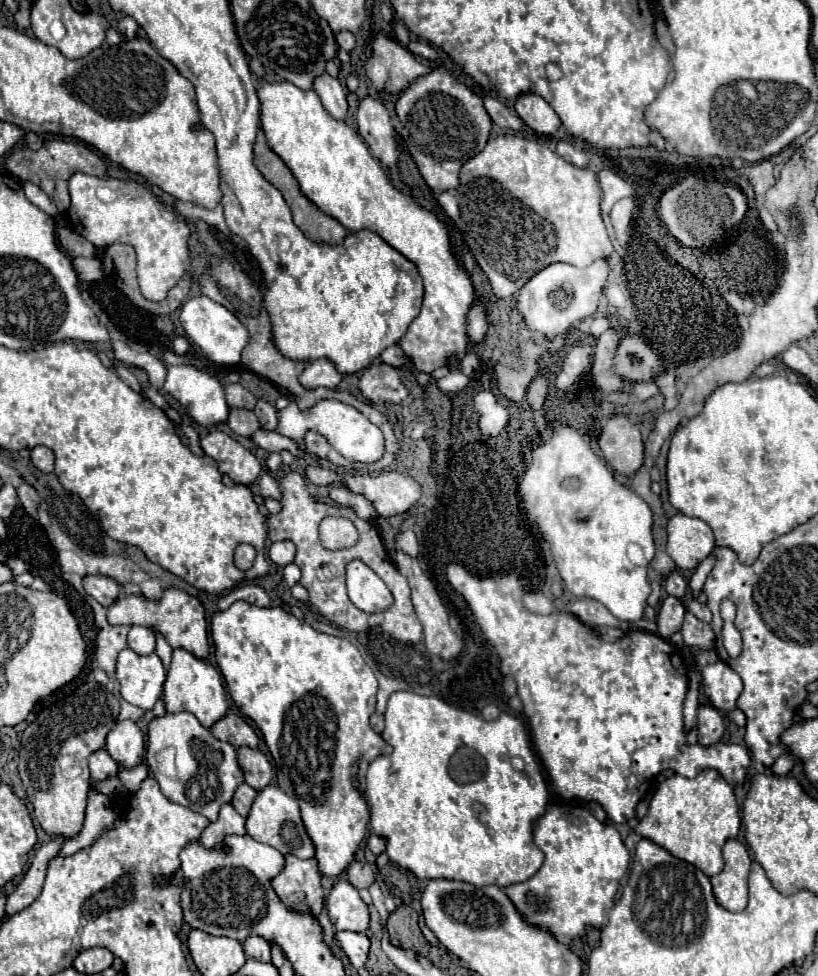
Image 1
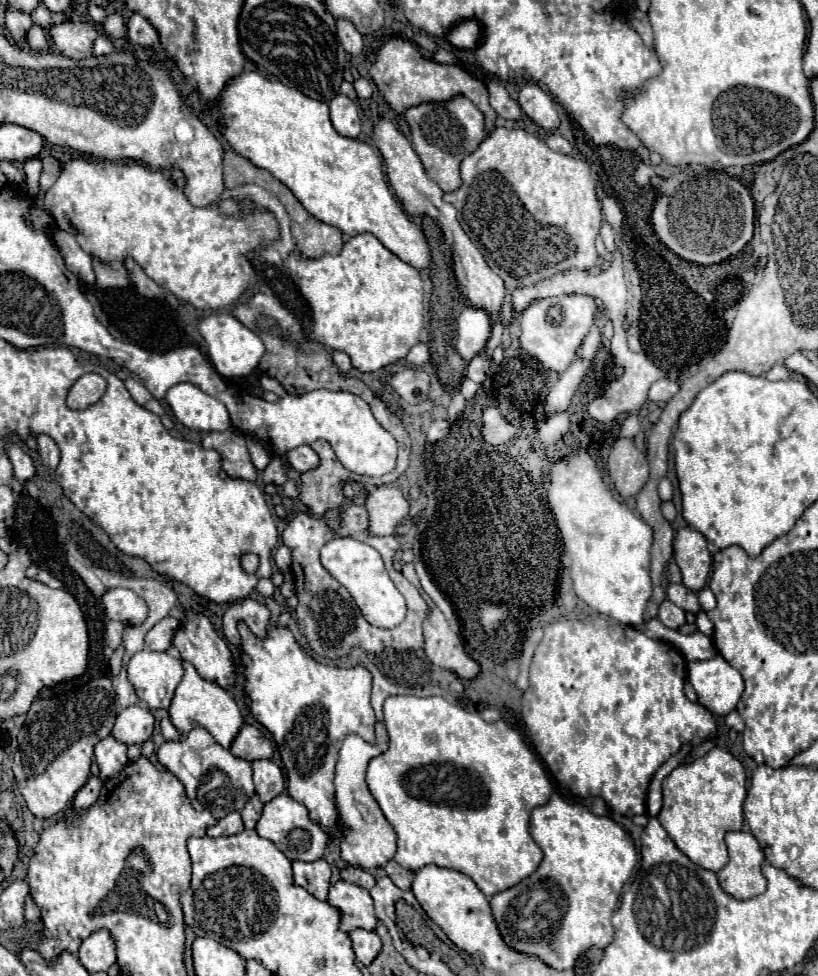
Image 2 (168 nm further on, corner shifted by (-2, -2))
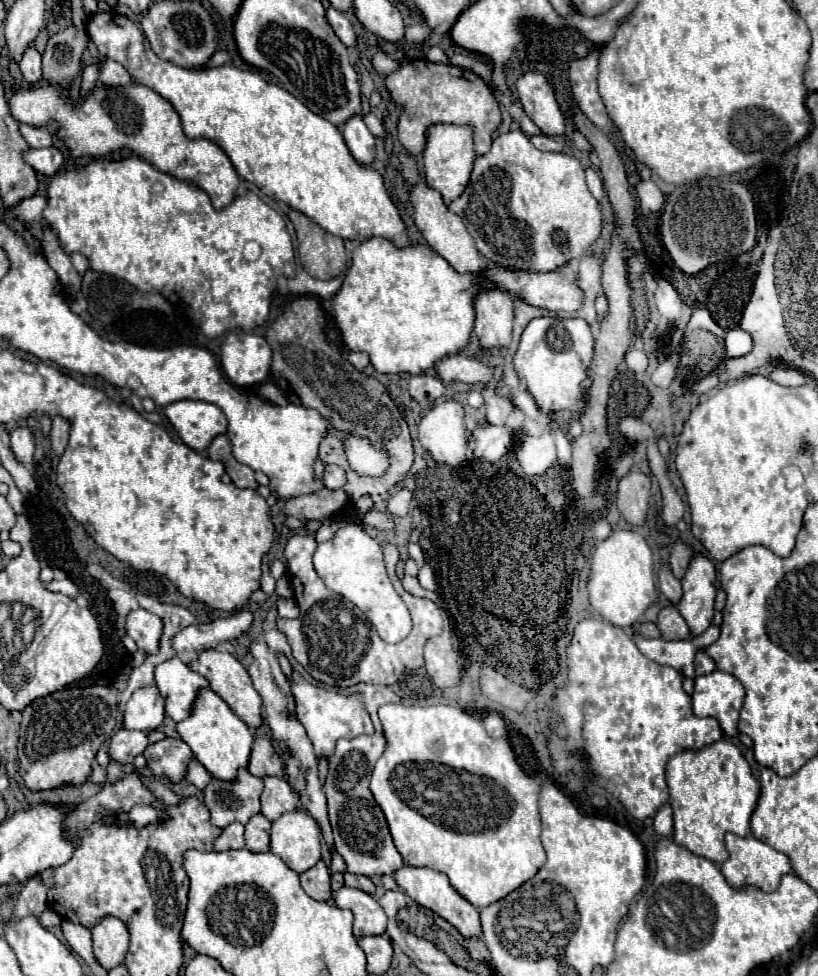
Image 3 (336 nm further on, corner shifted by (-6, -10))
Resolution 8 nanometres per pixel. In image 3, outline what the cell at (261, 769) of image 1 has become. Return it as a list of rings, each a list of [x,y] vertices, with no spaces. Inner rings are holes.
[[[264,778],[262,814],[268,820],[278,820],[284,812],[298,810],[298,794],[284,778]]]

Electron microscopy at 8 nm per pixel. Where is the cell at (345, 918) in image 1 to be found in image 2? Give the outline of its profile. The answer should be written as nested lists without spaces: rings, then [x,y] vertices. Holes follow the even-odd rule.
[[[344,880],[332,884],[328,894],[328,904],[340,912],[342,932],[352,932],[356,928],[374,930],[378,924],[368,890],[356,884],[350,884]]]

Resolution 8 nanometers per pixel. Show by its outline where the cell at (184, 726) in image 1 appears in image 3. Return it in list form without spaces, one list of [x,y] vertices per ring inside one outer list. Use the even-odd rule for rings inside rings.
[[[246,768],[238,770],[234,782],[212,780],[204,792],[204,804],[212,814],[212,824],[226,828],[232,822],[246,824],[260,812],[260,794],[264,782]]]

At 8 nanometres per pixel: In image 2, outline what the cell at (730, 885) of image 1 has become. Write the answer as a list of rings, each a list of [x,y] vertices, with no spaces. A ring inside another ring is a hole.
[[[750,832],[726,834],[730,862],[718,872],[718,882],[726,894],[736,900],[750,900],[766,890],[766,880],[760,872],[764,852]]]

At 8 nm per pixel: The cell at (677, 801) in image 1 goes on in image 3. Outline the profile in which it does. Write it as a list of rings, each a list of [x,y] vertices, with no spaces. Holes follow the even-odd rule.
[[[726,736],[700,748],[700,750],[682,750],[672,756],[666,764],[666,784],[670,790],[670,806],[674,810],[674,842],[688,848],[696,856],[708,858],[716,864],[722,864],[728,854],[724,846],[726,832],[736,836],[750,836],[750,816],[756,810],[760,798],[760,782],[752,776],[748,762],[744,760],[740,748],[732,744]]]

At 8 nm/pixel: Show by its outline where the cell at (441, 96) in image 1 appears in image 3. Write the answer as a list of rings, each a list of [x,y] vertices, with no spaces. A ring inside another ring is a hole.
[[[454,124],[432,126],[428,130],[428,142],[426,142],[422,156],[424,156],[426,184],[442,194],[444,204],[450,204],[452,200],[456,200],[464,192],[464,188],[470,180],[472,164],[474,164],[474,158],[476,158],[472,128],[470,126],[454,126]]]

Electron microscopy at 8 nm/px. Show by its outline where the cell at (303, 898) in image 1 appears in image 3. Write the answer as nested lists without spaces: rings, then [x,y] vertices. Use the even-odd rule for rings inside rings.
[[[322,860],[316,866],[312,866],[310,870],[302,872],[300,880],[302,880],[304,892],[310,898],[320,900],[320,902],[330,900],[330,896],[332,896],[330,894],[330,870],[328,870],[328,866]]]

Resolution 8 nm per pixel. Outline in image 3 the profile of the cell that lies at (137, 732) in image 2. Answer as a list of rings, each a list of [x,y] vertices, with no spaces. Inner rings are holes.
[[[150,684],[138,688],[126,704],[124,726],[130,730],[154,730],[160,728],[164,720],[164,698],[160,690]]]

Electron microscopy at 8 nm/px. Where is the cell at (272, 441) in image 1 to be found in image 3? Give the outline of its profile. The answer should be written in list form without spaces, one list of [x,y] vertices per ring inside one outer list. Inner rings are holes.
[[[328,464],[326,466],[326,472],[324,472],[324,484],[332,490],[338,490],[346,484],[346,472],[340,468],[340,466],[334,466],[334,464]]]

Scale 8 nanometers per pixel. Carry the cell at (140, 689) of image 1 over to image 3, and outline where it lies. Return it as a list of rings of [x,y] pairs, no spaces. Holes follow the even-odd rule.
[[[172,658],[156,666],[156,686],[166,700],[166,714],[180,722],[192,714],[196,696],[200,690],[208,688],[208,680],[186,666],[180,658]]]

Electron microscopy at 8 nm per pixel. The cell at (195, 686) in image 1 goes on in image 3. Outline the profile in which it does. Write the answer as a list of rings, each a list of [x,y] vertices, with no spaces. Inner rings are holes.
[[[202,690],[192,714],[178,722],[178,734],[184,742],[192,746],[196,760],[216,778],[224,782],[232,782],[236,778],[238,768],[246,768],[250,760],[250,750],[254,744],[254,736],[250,728],[230,710],[230,706],[212,690]]]

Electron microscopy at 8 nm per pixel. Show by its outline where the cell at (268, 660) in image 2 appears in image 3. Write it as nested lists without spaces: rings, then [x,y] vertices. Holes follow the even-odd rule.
[[[298,672],[292,674],[290,686],[292,686],[292,694],[296,698],[296,718],[300,718],[300,722],[304,724],[306,734],[308,734],[310,742],[314,744],[314,752],[318,756],[326,756],[326,758],[332,756],[332,750],[334,750],[334,744],[338,738],[356,738],[360,734],[374,732],[374,726],[364,712],[360,694],[342,696],[332,688],[320,688],[320,686],[308,684]]]

